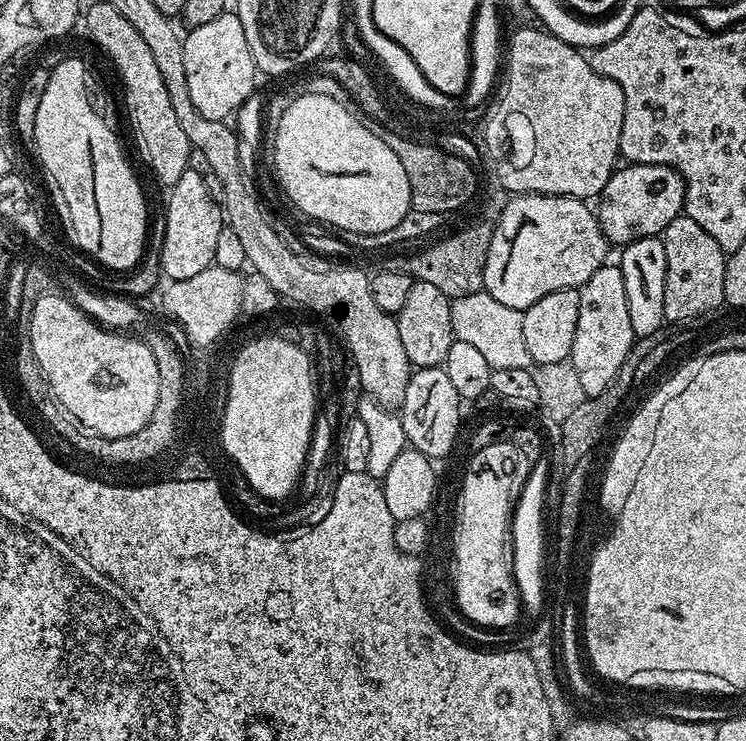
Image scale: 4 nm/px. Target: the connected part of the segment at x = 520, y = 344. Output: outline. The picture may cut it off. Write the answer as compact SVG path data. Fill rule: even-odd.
M483 290L455 297L450 310L453 337L476 347L485 356L486 362L490 362L492 369L502 370L533 367L530 350L526 350L526 341L522 338L523 317L524 313L514 310L514 306L502 306L498 298Z

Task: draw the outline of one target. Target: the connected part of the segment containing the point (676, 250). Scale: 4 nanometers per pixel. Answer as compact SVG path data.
M679 215L662 233L666 246L666 306L665 321L692 320L704 316L724 304L726 290L726 253L722 246L694 218Z

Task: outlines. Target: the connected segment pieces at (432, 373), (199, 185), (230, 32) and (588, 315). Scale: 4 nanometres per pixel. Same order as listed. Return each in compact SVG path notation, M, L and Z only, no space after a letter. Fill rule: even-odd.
M443 367L415 369L398 406L408 444L429 458L446 455L455 446L456 435L460 432L460 407L462 401L458 390L454 390L454 382L450 382L450 374L446 374Z
M188 168L182 174L182 178L178 178L178 182L171 185L168 209L164 212L160 263L163 275L169 281L192 278L214 264L214 249L218 242L218 234L222 234L226 227L226 217L214 192L212 197L208 183L202 174L196 174Z
M228 18L219 20L214 26L206 26L206 30L191 33L183 45L182 82L190 90L192 108L201 118L224 120L231 117L254 92L250 54L246 52L238 26Z
M606 262L578 289L580 301L578 302L578 326L574 329L574 346L572 347L571 362L579 371L586 389L586 394L598 396L614 382L615 375L625 362L632 343L637 340L634 326L630 326L630 310L626 306L626 286L622 282L622 270L615 263Z

